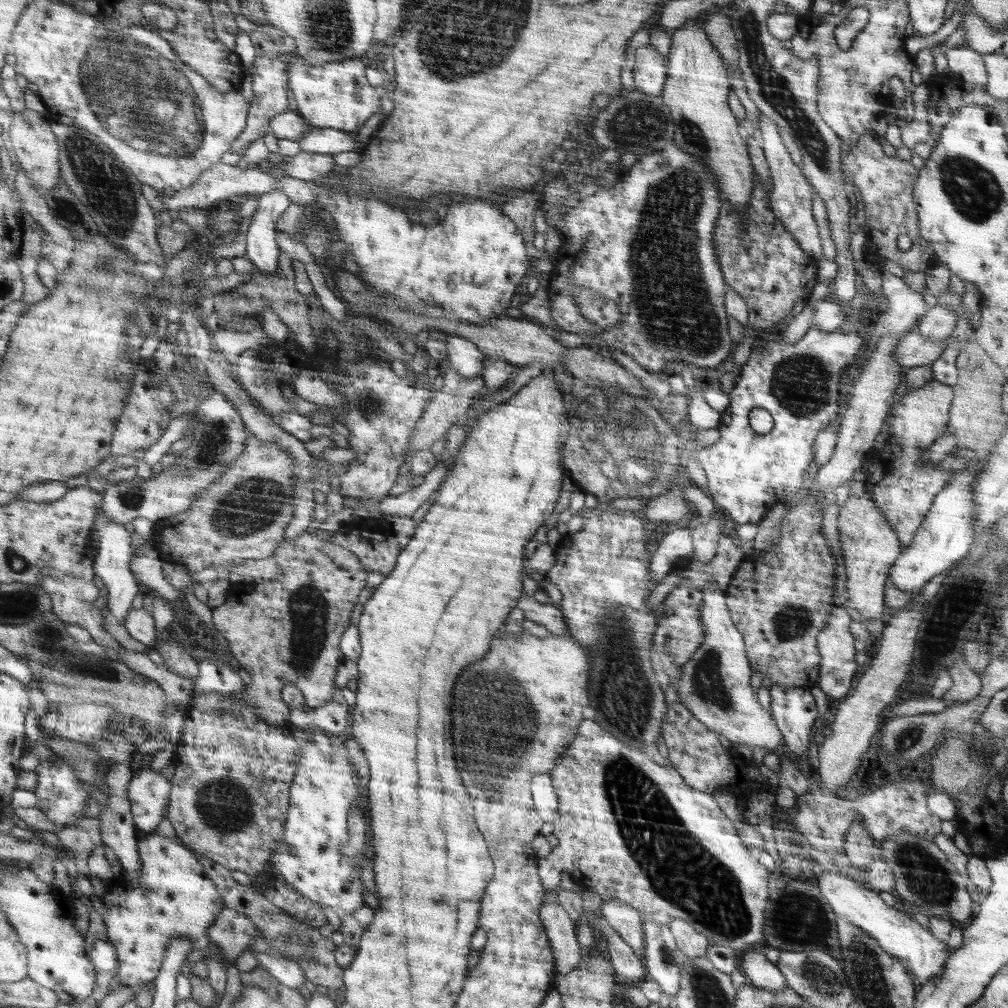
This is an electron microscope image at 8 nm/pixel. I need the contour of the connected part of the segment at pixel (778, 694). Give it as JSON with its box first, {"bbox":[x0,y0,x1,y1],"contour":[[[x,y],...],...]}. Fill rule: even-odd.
{"bbox":[769,684,818,762],"contour":[[[782,684],[769,688],[771,694],[772,716],[783,732],[785,743],[790,752],[802,762],[808,762],[809,735],[818,710],[810,690]]]}

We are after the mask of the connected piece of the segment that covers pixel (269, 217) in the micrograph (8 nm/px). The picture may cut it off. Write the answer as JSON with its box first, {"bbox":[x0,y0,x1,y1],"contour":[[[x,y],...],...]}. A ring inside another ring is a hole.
{"bbox":[244,188,292,273],"contour":[[[278,188],[258,198],[258,207],[246,232],[247,252],[244,257],[254,264],[258,272],[271,273],[278,269],[276,219],[292,203],[290,197]]]}

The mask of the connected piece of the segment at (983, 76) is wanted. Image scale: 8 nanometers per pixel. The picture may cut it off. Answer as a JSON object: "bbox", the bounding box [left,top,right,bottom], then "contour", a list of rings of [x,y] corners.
{"bbox":[945,46,988,86],"contour":[[[966,46],[948,48],[945,57],[949,62],[949,69],[956,78],[966,81],[974,86],[986,86],[988,73],[982,60],[983,54]]]}

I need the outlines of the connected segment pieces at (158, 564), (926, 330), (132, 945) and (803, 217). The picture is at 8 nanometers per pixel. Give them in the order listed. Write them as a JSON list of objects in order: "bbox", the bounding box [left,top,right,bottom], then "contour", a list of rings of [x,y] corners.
[{"bbox":[132,548,185,601],"contour":[[[154,548],[148,554],[144,554],[132,560],[132,571],[136,578],[142,579],[144,586],[152,592],[158,593],[168,601],[178,600],[185,596],[182,590],[176,588],[176,584],[168,582],[164,576],[164,562],[160,549]]]},{"bbox":[918,304,958,342],"contour":[[[937,304],[928,308],[928,312],[918,322],[918,331],[924,336],[938,342],[944,340],[954,331],[958,321],[957,312],[948,310],[946,304]]]},{"bbox":[104,834,226,986],"contour":[[[152,834],[142,836],[140,839],[140,853],[144,861],[144,869],[140,879],[126,878],[114,887],[108,888],[104,896],[106,906],[106,925],[108,925],[108,938],[116,945],[120,957],[120,970],[118,977],[121,984],[134,986],[154,982],[164,968],[165,954],[174,939],[188,935],[194,941],[194,949],[207,951],[213,946],[208,930],[218,921],[218,915],[226,907],[226,902],[216,882],[212,881],[206,873],[204,864],[200,862],[196,852],[184,842]]]},{"bbox":[756,114,823,262],"contour":[[[761,114],[760,128],[756,133],[763,144],[768,166],[771,170],[771,178],[774,181],[774,189],[769,194],[771,210],[775,213],[776,219],[779,219],[787,227],[787,230],[795,236],[796,242],[799,243],[803,252],[819,262],[823,260],[823,251],[820,241],[820,228],[818,228],[812,211],[813,189],[801,173],[801,166],[790,159],[789,153],[780,139],[779,130],[780,128],[771,119]]]}]

